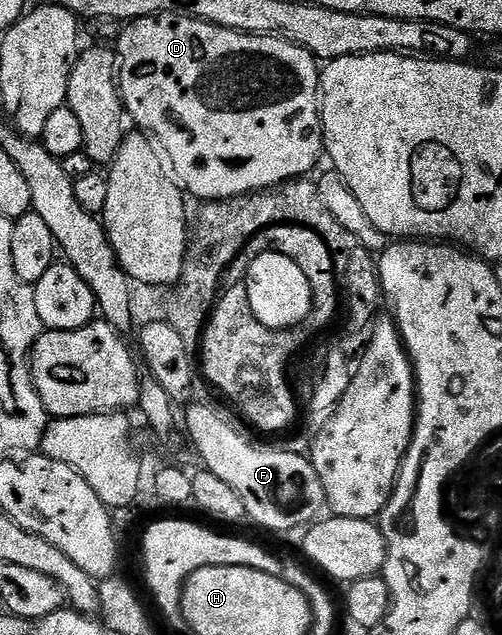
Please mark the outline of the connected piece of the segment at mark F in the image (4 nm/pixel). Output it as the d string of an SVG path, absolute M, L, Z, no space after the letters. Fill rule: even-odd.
M197 402L189 411L183 414L183 430L189 433L197 454L201 457L200 465L210 470L219 480L223 480L243 500L243 508L248 521L262 526L265 530L293 530L296 526L305 528L318 517L322 509L326 509L327 503L323 484L319 480L319 472L315 472L312 461L293 450L280 450L277 446L264 446L261 442L252 442L245 434L240 434L227 419L221 418L217 410Z

